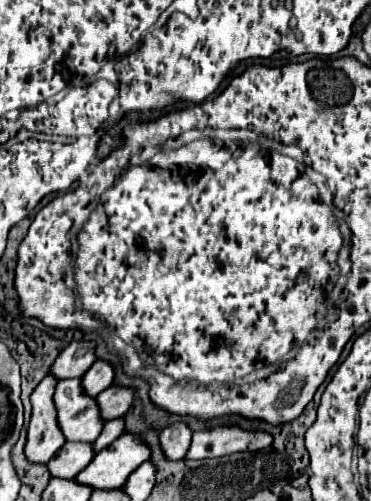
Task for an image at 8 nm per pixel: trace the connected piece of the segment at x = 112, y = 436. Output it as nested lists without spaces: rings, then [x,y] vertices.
[[[116,418],[112,422],[104,422],[104,428],[102,428],[102,434],[94,440],[94,452],[98,454],[100,450],[104,450],[106,446],[110,446],[118,436],[124,434],[124,420],[122,418]]]

